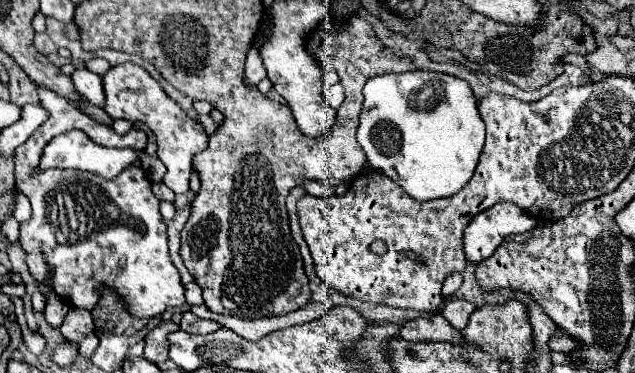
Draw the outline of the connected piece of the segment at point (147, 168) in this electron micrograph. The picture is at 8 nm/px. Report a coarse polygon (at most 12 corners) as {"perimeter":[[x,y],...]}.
{"perimeter":[[70,130],[46,144],[38,168],[114,180],[138,166],[162,182],[164,164],[136,148],[108,148]]}

